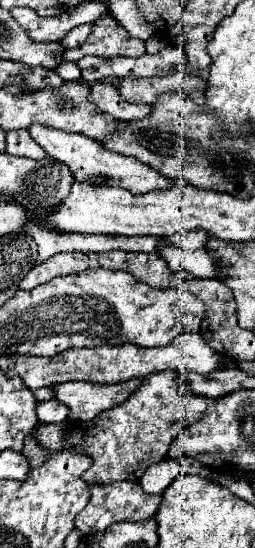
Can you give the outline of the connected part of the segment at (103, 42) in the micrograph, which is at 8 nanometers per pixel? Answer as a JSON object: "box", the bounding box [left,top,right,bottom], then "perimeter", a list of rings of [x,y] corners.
{"box":[64,16,144,62],"perimeter":[[[102,16],[92,24],[92,34],[80,48],[72,48],[64,52],[66,60],[78,62],[82,56],[142,56],[144,42],[132,38],[122,24],[118,24],[112,16]]]}

